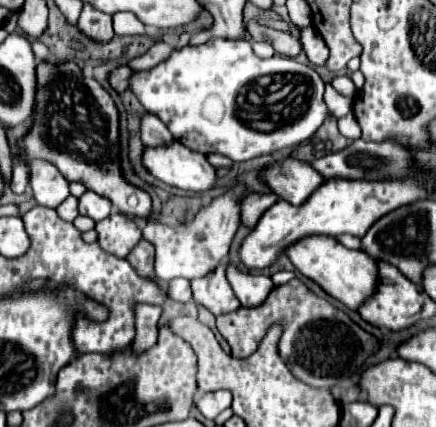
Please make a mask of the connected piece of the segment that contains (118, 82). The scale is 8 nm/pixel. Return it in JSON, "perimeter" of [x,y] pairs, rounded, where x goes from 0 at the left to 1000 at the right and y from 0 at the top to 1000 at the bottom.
{"perimeter":[[[275,155],[275,159],[266,159],[266,164],[252,173],[252,197],[280,220],[280,215],[289,215],[289,211],[298,206],[298,183],[303,183],[303,173],[307,173],[307,164],[298,164],[294,155]]]}

